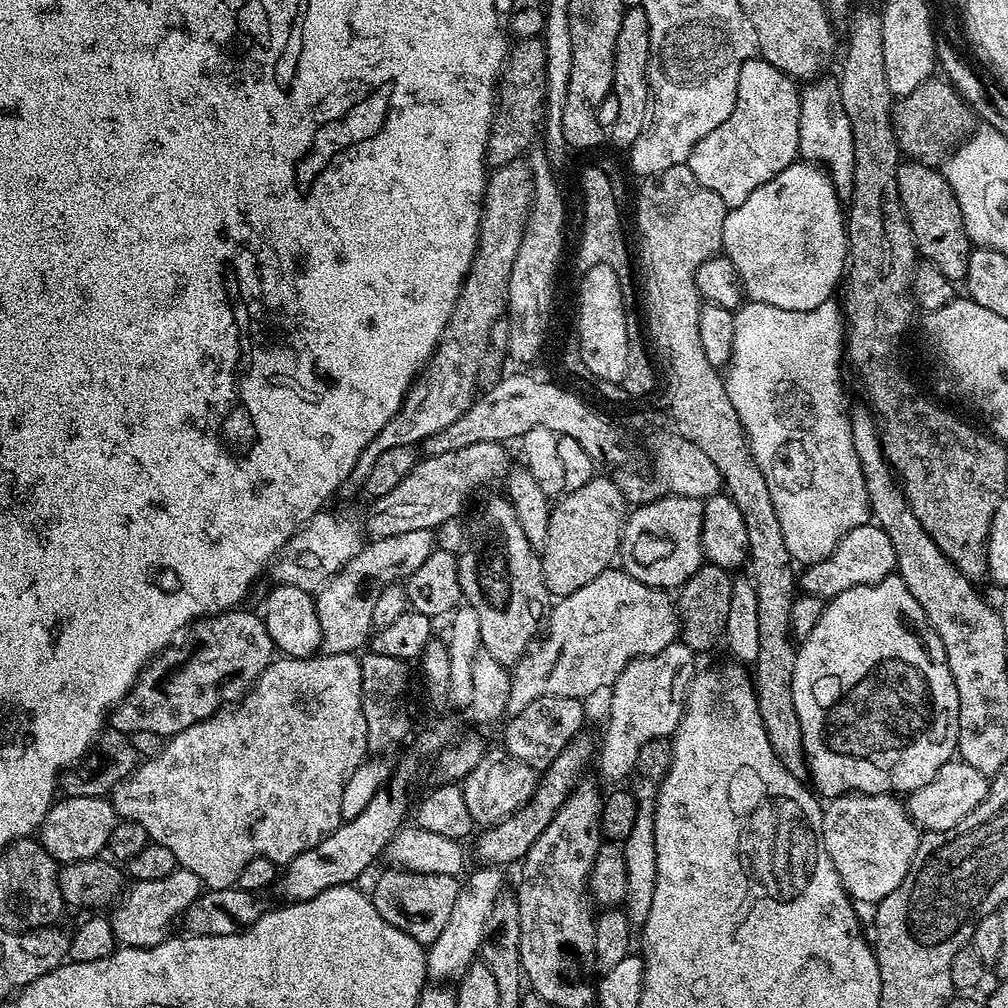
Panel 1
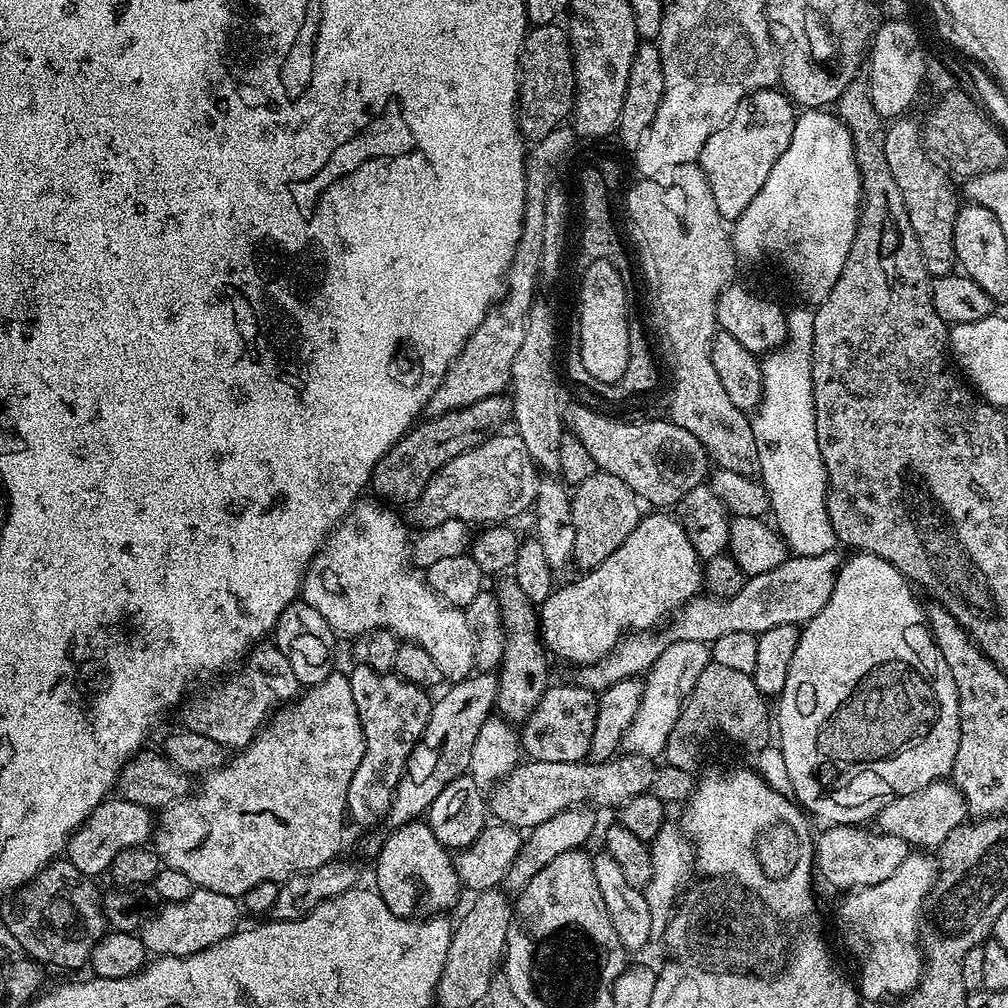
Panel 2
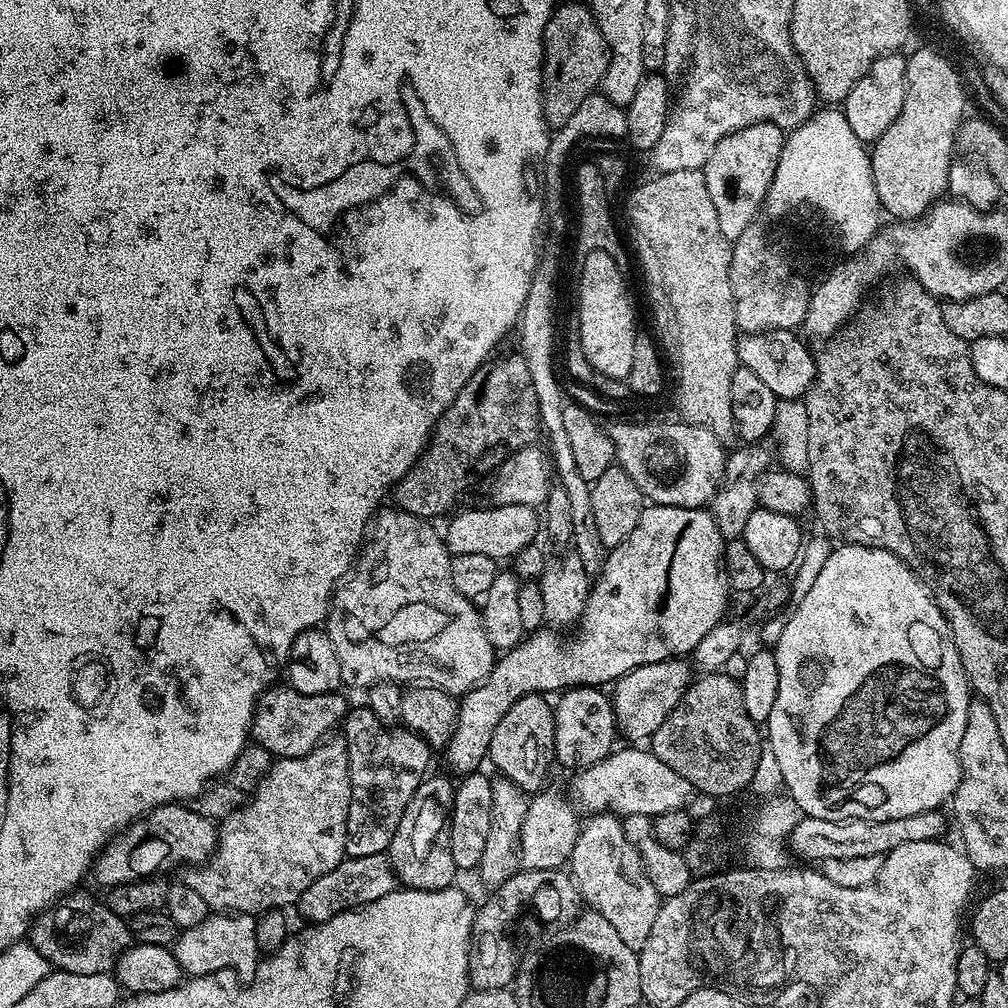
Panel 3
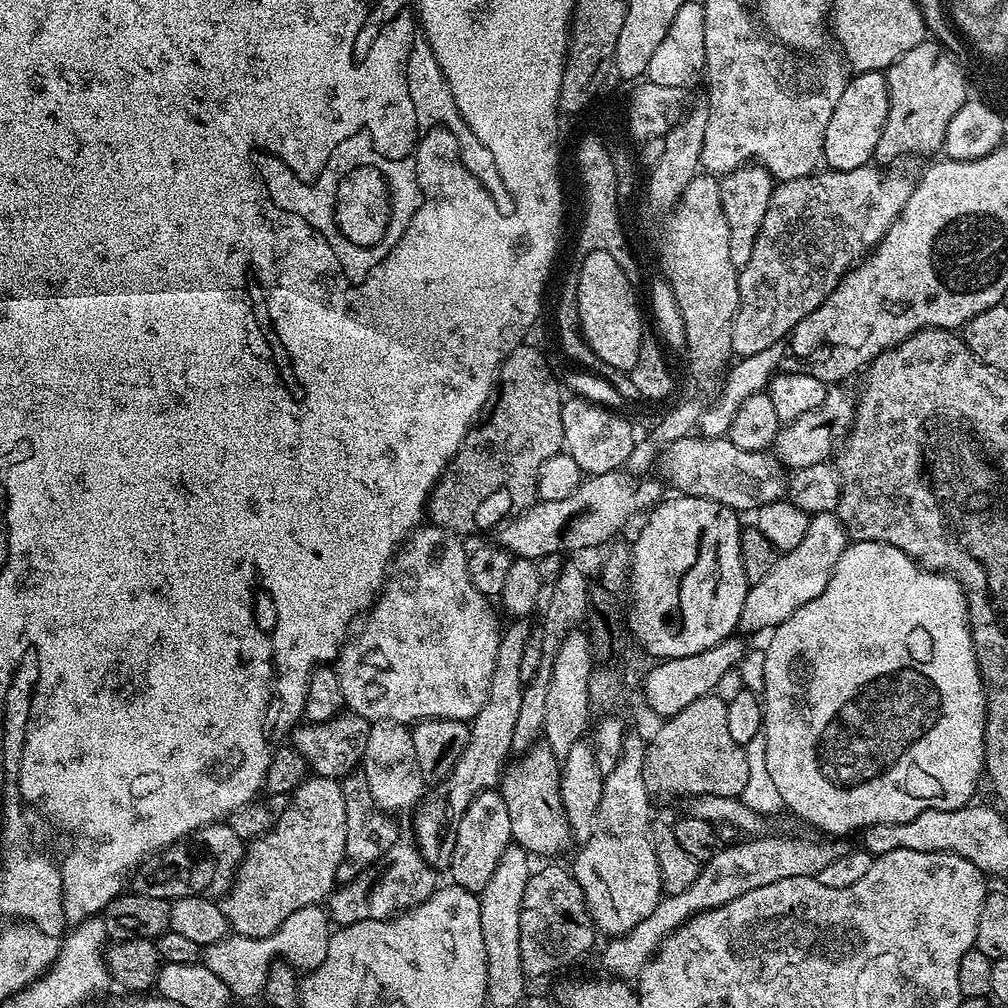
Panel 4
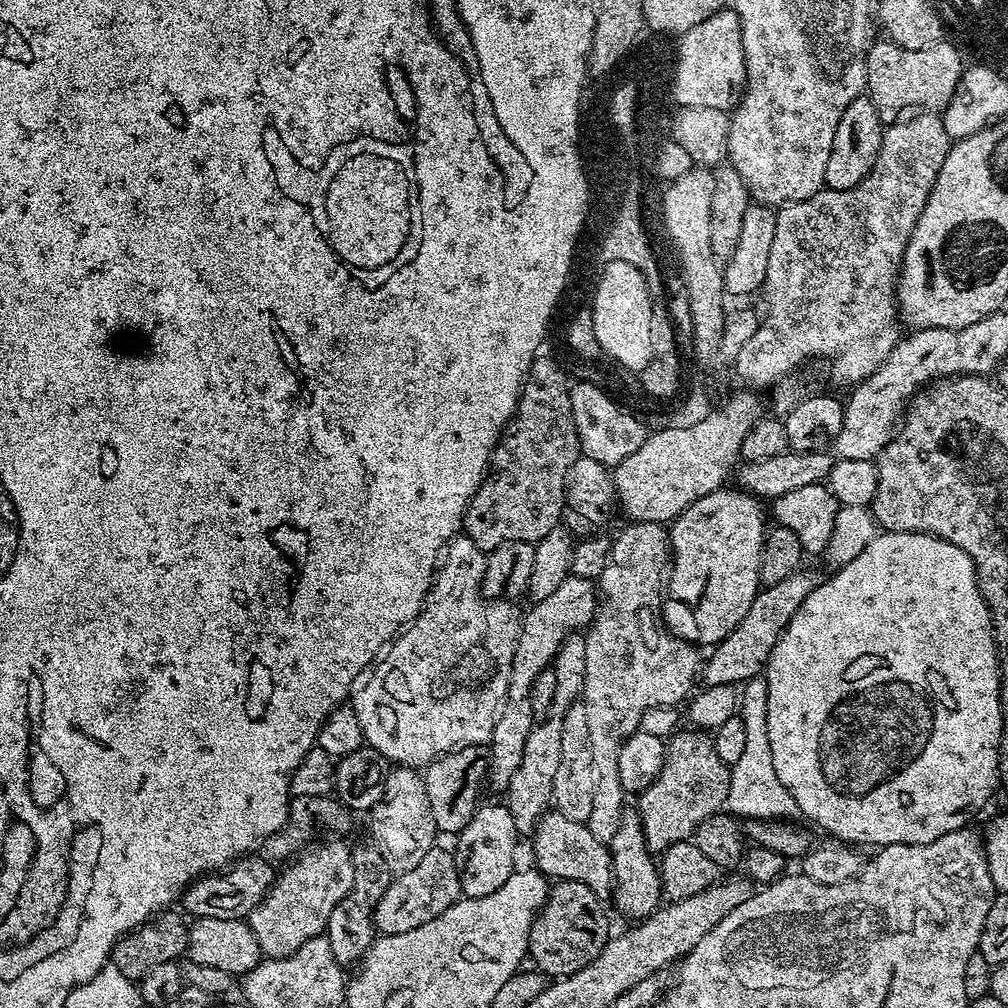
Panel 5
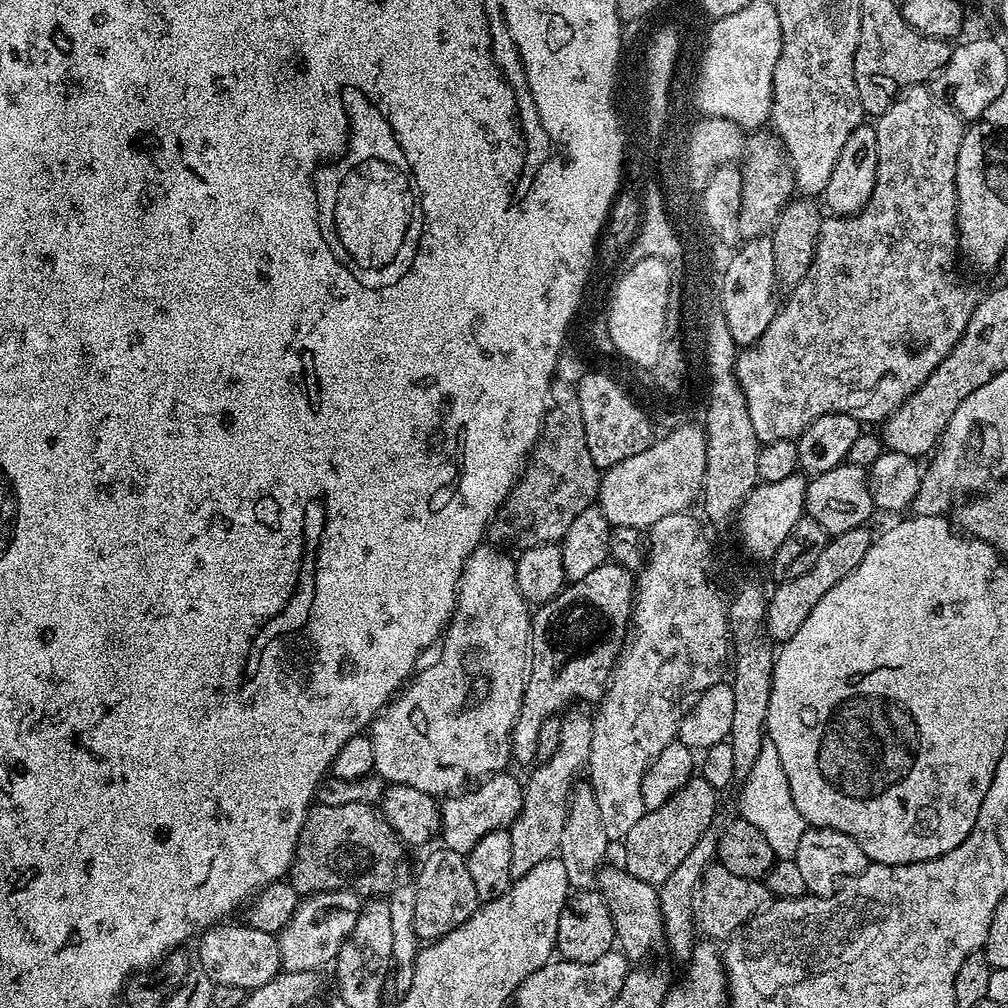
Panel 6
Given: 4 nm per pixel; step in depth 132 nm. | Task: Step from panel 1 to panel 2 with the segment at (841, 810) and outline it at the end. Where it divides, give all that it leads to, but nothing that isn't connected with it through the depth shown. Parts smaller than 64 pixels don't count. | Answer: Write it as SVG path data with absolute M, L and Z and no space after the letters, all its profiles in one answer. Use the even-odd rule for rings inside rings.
M834 824L825 829L814 840L814 864L819 875L820 872L824 875L825 882L836 888L855 890L874 886L890 878L890 874L894 874L894 870L898 870L898 866L902 866L910 854L906 841L879 830L867 832L867 827L855 824Z

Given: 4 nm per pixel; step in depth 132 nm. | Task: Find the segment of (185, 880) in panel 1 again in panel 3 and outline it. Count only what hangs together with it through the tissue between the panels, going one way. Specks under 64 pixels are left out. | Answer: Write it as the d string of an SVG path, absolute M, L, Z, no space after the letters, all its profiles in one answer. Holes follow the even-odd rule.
M210 914L198 926L183 929L176 937L174 951L181 973L189 977L215 972L234 972L247 982L256 975L262 953L256 937L257 917L243 914Z

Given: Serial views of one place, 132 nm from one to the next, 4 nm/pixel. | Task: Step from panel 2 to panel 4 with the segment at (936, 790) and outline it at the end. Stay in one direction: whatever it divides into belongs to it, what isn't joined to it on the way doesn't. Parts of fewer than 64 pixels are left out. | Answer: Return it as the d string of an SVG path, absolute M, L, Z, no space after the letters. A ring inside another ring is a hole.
M760 834L748 838L745 844L722 846L714 854L714 858L703 861L700 876L690 886L690 890L682 890L682 894L664 896L654 906L650 918L638 924L624 936L617 936L607 941L604 948L605 973L615 974L619 979L628 982L639 977L644 965L652 959L669 932L685 924L692 916L700 912L709 912L711 908L722 906L734 898L742 898L742 894L750 894L750 890L758 890L758 886L770 886L770 882L782 882L782 878L798 878L799 876L816 876L825 866L830 866L834 858L842 858L850 850L849 845L840 838L820 838L811 840L808 836L768 836Z

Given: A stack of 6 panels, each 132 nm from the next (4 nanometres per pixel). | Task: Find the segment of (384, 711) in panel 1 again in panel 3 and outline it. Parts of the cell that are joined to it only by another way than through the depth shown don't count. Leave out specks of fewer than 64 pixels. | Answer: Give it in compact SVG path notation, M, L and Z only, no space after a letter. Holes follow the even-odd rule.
M368 706L353 707L349 711L342 725L342 739L348 746L350 770L345 853L348 856L387 853L406 806L415 798L418 786L429 775L428 763L434 756L433 749L407 727L389 726L376 717Z

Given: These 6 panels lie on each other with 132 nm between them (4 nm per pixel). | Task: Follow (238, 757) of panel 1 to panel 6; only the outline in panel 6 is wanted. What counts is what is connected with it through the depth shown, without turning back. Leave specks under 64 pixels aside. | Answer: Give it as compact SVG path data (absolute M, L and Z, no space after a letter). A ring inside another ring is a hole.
M339 888L333 892L313 892L305 895L294 910L290 922L278 934L278 950L280 951L280 967L286 972L315 972L324 970L336 959L338 950L342 950L342 942L354 930L354 922L358 922L361 897L348 888Z

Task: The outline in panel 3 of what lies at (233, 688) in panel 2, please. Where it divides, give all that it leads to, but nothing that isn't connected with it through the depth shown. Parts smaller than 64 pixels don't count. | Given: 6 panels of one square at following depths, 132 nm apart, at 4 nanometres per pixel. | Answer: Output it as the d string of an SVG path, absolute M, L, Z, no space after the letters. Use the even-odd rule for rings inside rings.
M272 686L256 703L256 713L252 716L250 736L261 744L274 758L289 760L310 754L319 744L333 735L341 727L350 711L350 704L336 692L322 694L301 694L291 686Z

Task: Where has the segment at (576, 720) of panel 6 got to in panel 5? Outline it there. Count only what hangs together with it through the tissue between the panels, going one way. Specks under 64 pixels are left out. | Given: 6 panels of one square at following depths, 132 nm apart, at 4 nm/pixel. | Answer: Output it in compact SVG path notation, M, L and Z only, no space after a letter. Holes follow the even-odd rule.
M573 634L565 638L558 650L555 660L550 665L554 674L554 702L552 714L539 721L530 730L530 738L526 738L526 750L522 750L522 762L518 765L514 778L510 778L506 789L506 803L510 810L510 818L514 818L517 833L531 834L536 830L536 823L549 811L552 804L552 783L558 771L562 747L562 717L572 704L581 699L586 678L586 642L583 635Z

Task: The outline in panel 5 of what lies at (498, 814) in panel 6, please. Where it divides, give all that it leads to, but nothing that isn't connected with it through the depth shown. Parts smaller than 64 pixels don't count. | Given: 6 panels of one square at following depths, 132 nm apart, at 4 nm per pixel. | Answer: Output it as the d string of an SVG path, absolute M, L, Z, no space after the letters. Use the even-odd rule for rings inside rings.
M483 744L454 748L423 769L426 798L430 798L430 814L434 814L437 833L458 834L470 822L481 799L480 787L486 784L490 772L489 756L489 749Z

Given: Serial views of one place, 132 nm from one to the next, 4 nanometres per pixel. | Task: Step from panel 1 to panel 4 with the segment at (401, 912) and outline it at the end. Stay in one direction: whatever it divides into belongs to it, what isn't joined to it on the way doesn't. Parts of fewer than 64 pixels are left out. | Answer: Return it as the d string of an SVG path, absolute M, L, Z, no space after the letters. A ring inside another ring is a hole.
M516 618L511 621L512 625L505 627L500 634L500 641L498 642L498 658L494 658L494 674L490 678L490 694L488 695L488 701L486 702L486 706L482 706L482 710L478 710L478 714L470 721L470 742L466 746L466 750L462 750L462 754L458 758L458 762L454 766L454 770L448 776L447 780L437 783L435 785L436 793L429 795L427 799L423 801L415 809L414 817L416 816L416 821L413 822L412 828L416 831L416 837L414 837L414 843L416 849L420 851L422 854L422 858L427 862L431 868L437 870L448 870L451 869L452 866L452 855L454 854L454 838L456 837L456 831L458 830L458 822L462 818L462 814L466 810L466 806L470 806L470 802L475 798L476 793L478 792L487 792L489 790L495 789L497 785L500 783L500 778L504 774L504 769L506 765L509 763L510 757L508 755L513 755L514 749L512 743L514 742L514 726L518 726L518 718L520 717L520 713L525 711L526 704L524 704L524 688L526 688L526 682L522 678L522 654L526 650L526 642L529 638L534 635L534 628L531 628L528 625L529 621L524 618Z

